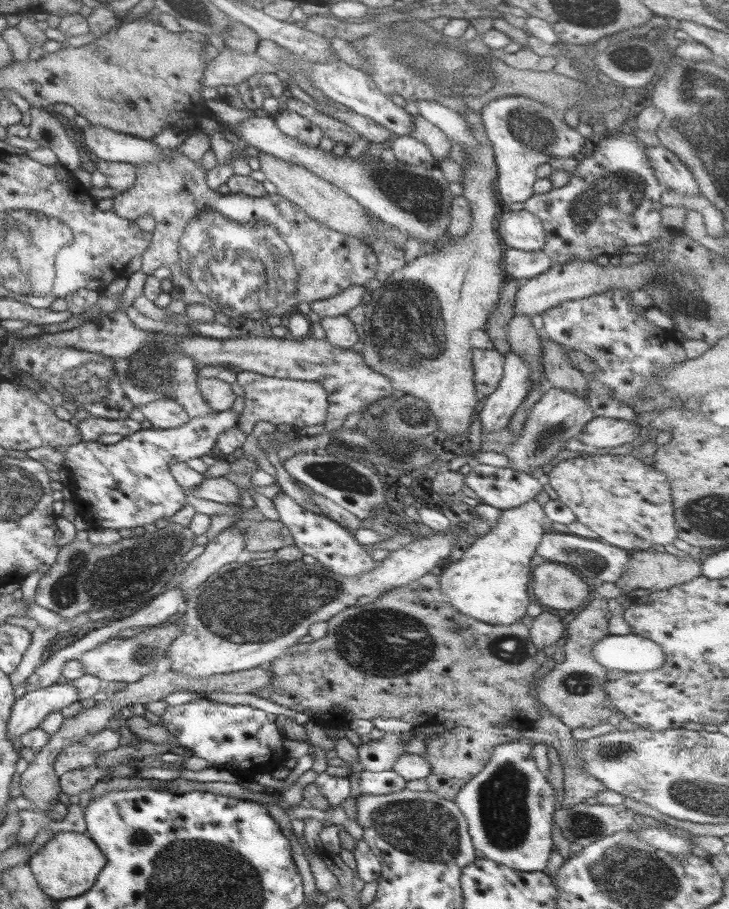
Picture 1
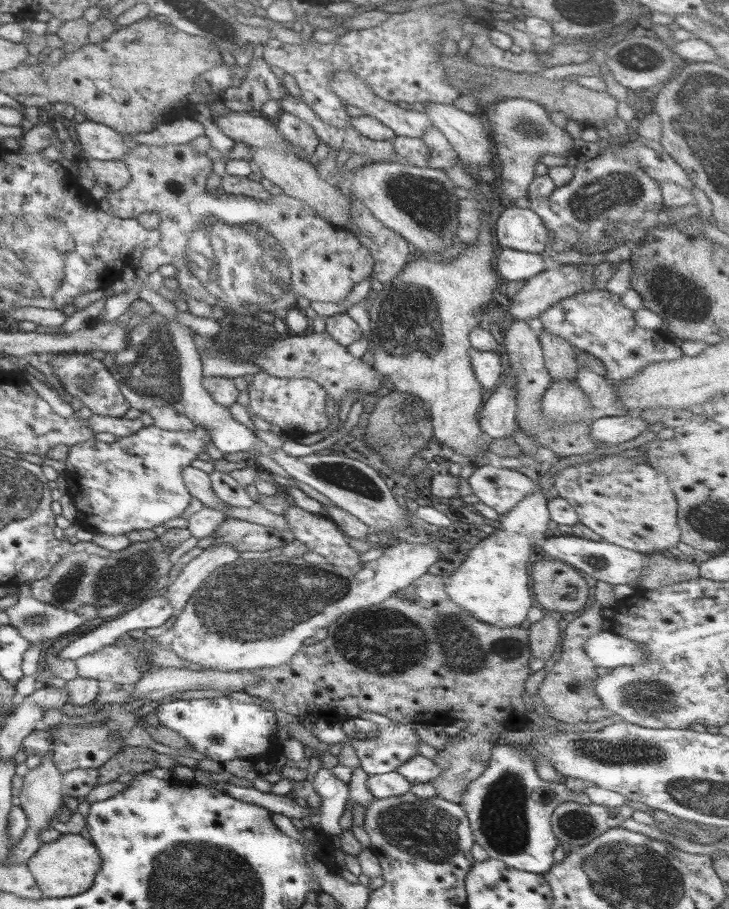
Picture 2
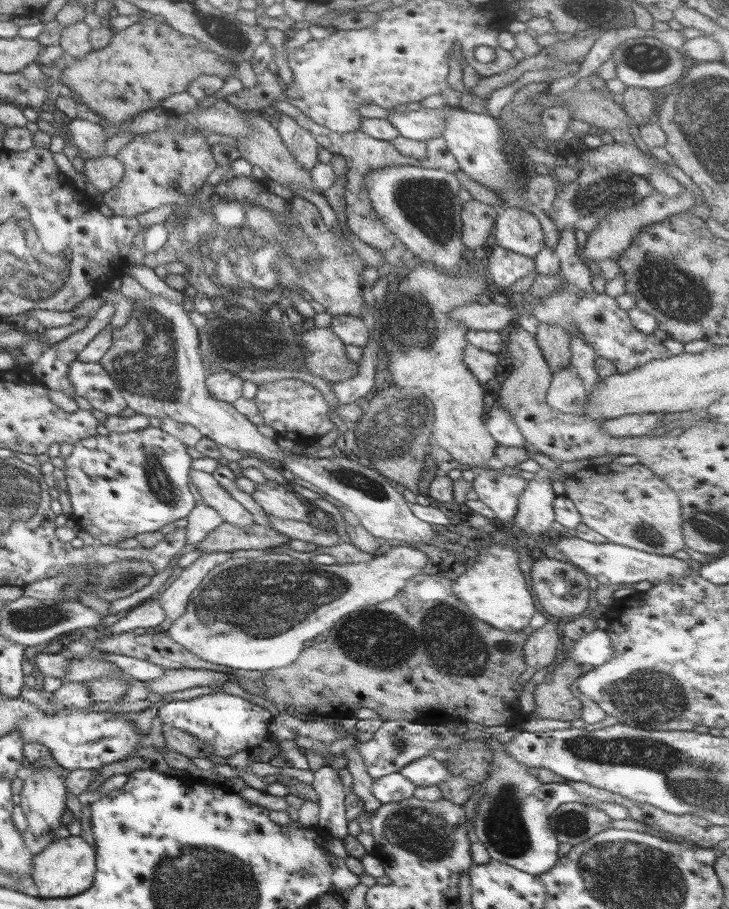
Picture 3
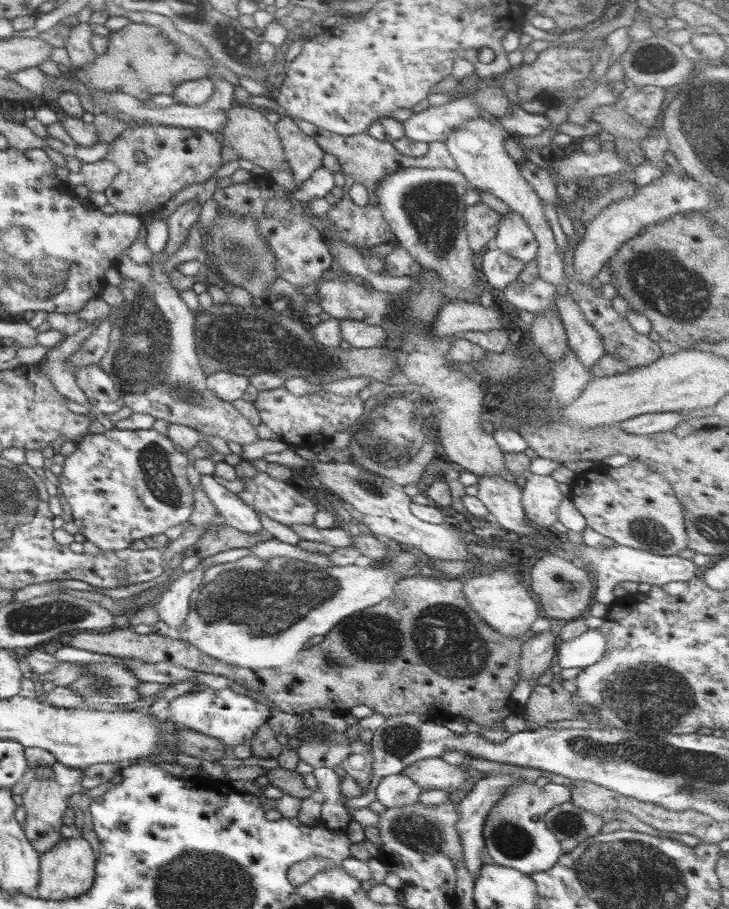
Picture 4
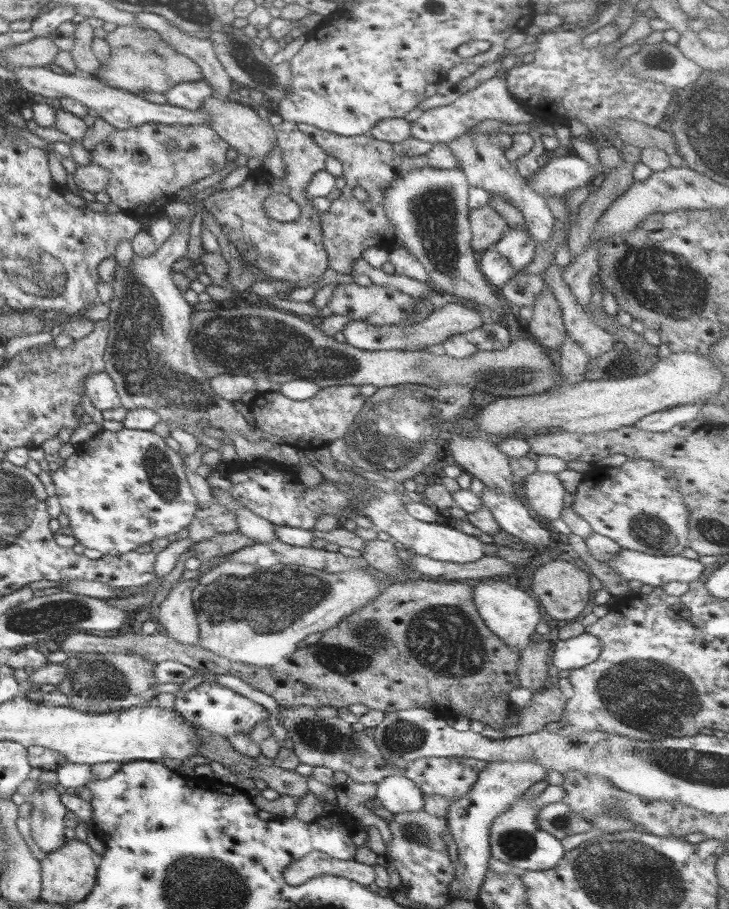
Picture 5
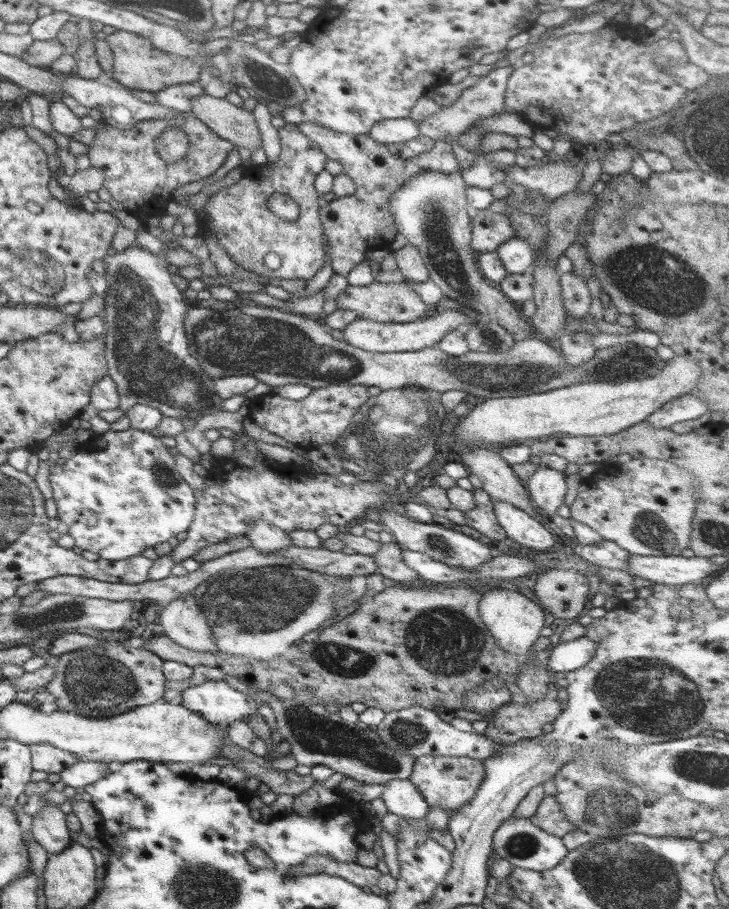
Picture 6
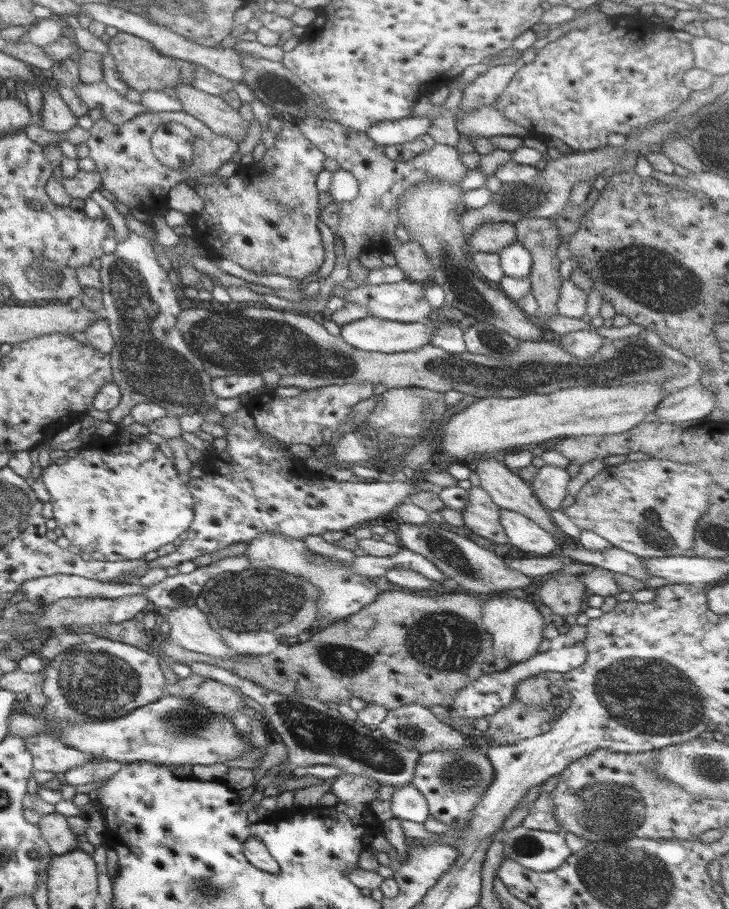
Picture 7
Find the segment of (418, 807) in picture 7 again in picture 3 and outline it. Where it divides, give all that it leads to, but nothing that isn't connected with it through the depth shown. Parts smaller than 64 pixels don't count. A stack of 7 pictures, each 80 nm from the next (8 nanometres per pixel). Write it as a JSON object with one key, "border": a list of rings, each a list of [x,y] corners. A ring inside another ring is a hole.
{"border":[[[398,772],[372,780],[371,795],[380,803],[401,802],[413,797],[416,787]]]}

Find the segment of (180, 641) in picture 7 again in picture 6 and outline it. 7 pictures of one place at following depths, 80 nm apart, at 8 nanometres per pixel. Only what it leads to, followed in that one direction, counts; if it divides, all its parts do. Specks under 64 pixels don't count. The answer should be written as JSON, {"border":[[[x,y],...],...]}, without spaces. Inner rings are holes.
{"border":[[[183,595],[161,605],[156,623],[161,625],[167,638],[187,650],[217,651],[205,617],[191,595]]]}

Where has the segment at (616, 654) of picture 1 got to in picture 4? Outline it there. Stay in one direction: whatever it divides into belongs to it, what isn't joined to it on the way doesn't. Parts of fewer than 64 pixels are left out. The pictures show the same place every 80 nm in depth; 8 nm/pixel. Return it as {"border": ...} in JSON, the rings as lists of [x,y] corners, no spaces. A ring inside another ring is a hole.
{"border":[[[589,628],[571,640],[561,641],[556,650],[561,668],[585,668],[595,664],[604,653],[605,637],[597,630]]]}

